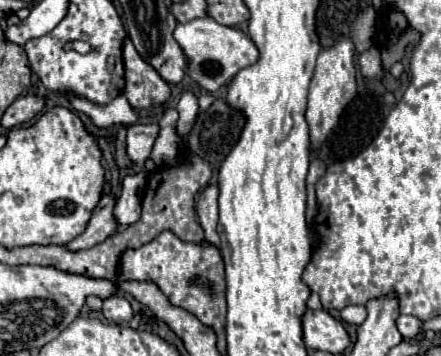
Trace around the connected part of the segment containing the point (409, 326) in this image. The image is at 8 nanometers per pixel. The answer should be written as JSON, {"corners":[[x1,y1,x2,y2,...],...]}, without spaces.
{"corners":[[402,314,398,318,398,330,400,330,400,334,404,338,416,338,418,332,420,332,420,326,422,326,422,322,418,318,414,318,414,316,404,316]]}

